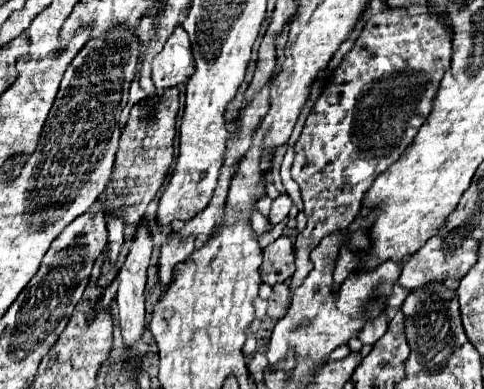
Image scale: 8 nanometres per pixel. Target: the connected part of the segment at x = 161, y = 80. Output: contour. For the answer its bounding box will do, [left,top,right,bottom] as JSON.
[152,25,194,97]

